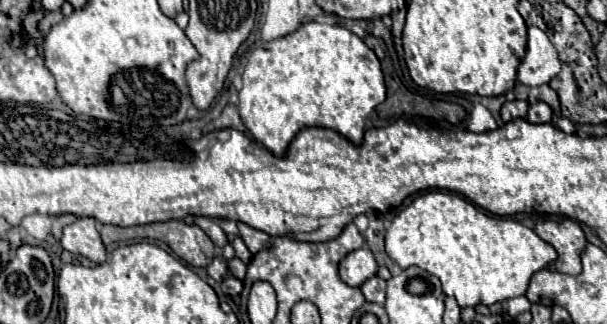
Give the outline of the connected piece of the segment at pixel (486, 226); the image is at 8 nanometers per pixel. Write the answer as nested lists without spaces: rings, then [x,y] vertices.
[[[438,189],[419,194],[405,209],[399,211],[385,233],[385,251],[401,269],[417,265],[439,277],[443,293],[449,297],[453,295],[461,307],[475,307],[479,303],[493,305],[503,299],[525,295],[531,275],[549,267],[549,263],[557,257],[555,249],[537,237],[533,229],[511,218],[489,215],[461,195]]]

